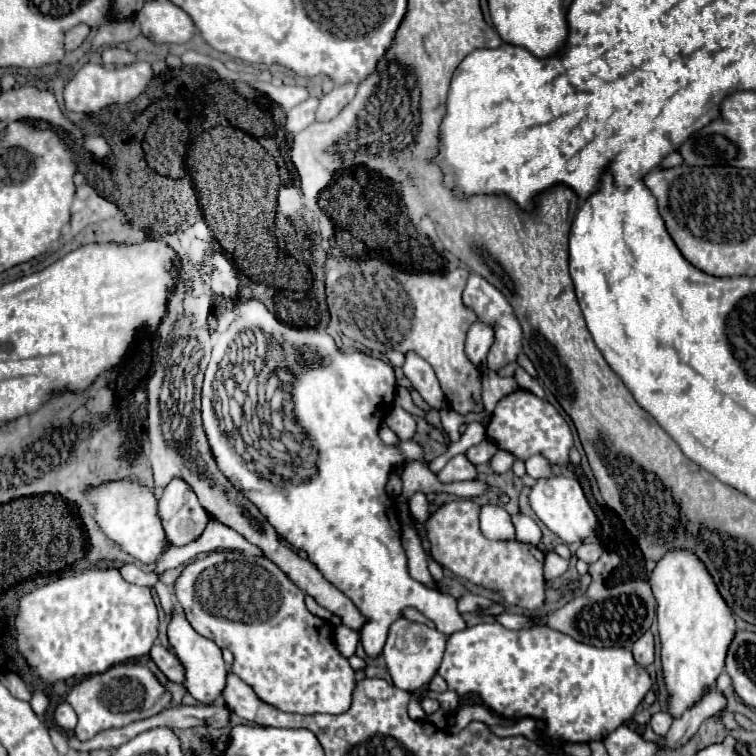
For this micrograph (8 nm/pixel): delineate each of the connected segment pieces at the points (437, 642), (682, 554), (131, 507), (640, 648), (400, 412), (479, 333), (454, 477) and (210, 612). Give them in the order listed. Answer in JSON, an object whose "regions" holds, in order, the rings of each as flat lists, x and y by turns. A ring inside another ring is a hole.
{"regions":[[[399,618,397,622,393,622,393,626,389,628,385,648,383,648,383,658,387,662,393,684,405,692,415,692,421,686,427,686,441,666,445,642,447,642,445,634,425,624,411,622,407,618]],[[687,548,667,550,661,560,657,560,655,570,649,578,653,596,657,600,657,620,659,620,659,638,661,638,661,662,663,662,663,680,671,694,669,698,669,714,681,716,697,698,701,698,707,684,713,684,717,676,725,670,725,656,729,644,737,634,737,624,733,612,717,590,713,576,709,574,705,562]],[[111,482,89,490,89,498,97,504,97,524,115,544,145,564,155,562,161,556,163,546,167,544,163,538,161,520,157,518,157,498,151,490,141,488,135,482]],[[647,630,635,644,633,644,633,656,641,666,649,666,655,660,655,636,651,630]],[[393,404,387,418,385,418,385,424,401,438,401,440,411,440,415,436,415,430,417,430,417,424,415,424,415,418,403,410,401,404]],[[477,320,469,332,467,332,467,342,465,342,465,352,469,360,483,372,485,370,485,356,495,340,495,332,489,324]],[[457,454,445,464,445,468,437,474,437,478,443,484,459,482,459,480,477,480,477,468,467,460,465,454]],[[217,550,217,552,211,552,207,558,201,558,201,560,195,560,195,562,189,562,187,566,183,566,183,572,179,574,177,582,175,582,175,596,177,596,177,604,179,608,183,610,183,616,187,618,187,622,205,638,213,640,217,646,221,648,229,648,233,650,233,666,231,666,231,672,235,676,239,676,245,684,249,684,253,688,253,692,257,694,259,700,263,700,265,704,269,706,275,706,283,712,295,712,295,714,343,714,351,708,351,702,353,702,353,690,357,688,357,682,355,682,355,670,351,668,351,664,347,662,347,658,339,652,337,644,335,644,335,638,333,638,333,626,327,622,327,620,321,620,319,616,311,614,305,606,305,594,299,586,295,586,285,572,279,570,279,566,275,566,271,560,267,560,265,556,245,556,243,552,237,552,237,550]]]}

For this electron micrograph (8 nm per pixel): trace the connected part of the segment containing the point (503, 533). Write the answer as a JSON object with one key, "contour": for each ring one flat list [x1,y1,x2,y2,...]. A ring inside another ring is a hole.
{"contour":[[495,504,483,506,481,516,479,516,479,526,481,526,483,536,487,536,489,540,513,540,515,538,511,516,501,506,495,506]]}

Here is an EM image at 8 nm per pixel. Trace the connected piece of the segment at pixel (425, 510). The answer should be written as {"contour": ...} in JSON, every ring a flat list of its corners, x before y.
{"contour":[[415,494,411,500,409,500,409,512,413,514,413,517,419,522,425,522,430,514,429,502,423,494]]}

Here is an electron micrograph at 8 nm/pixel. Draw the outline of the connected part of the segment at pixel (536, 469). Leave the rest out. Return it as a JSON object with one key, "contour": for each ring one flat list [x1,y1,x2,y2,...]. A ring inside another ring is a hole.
{"contour":[[541,454,527,458,527,460,525,460,525,466,527,466,527,474,533,476,535,480,555,476,555,470,553,470,555,466,553,466,545,456,541,456]]}

